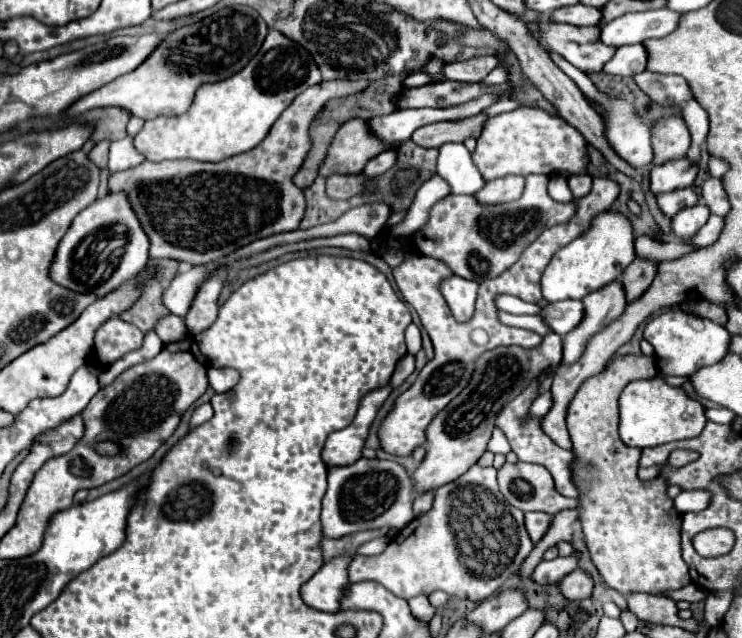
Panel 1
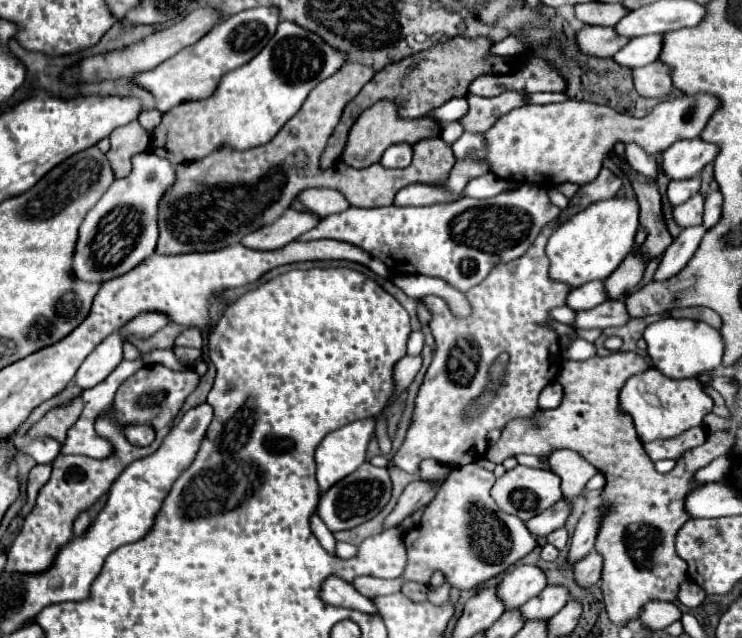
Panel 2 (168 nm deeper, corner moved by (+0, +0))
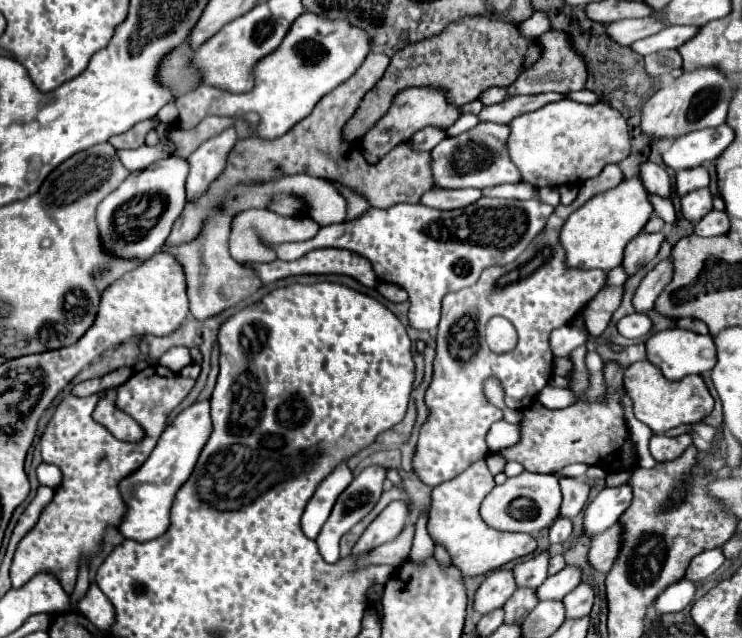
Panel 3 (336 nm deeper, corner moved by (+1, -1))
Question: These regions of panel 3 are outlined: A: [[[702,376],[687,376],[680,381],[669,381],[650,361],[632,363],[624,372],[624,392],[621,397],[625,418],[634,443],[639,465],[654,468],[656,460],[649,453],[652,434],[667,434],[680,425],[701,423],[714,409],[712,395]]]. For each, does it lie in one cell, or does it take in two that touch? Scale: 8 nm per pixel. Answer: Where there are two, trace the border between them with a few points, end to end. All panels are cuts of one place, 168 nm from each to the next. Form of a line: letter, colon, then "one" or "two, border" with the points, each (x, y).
A: two, border (624, 390), (630, 401), (632, 414), (653, 433)

